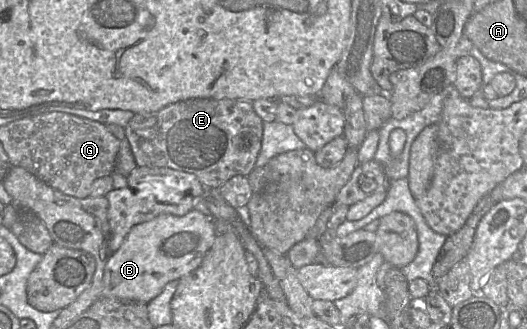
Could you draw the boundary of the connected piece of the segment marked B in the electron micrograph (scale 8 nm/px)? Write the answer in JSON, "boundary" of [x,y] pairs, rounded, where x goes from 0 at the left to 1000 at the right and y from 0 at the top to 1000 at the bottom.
{"boundary":[[[364,635],[347,657],[306,650],[252,687],[228,754],[209,769],[195,842],[195,900],[281,921],[313,866],[370,821],[410,723],[404,666]]]}

